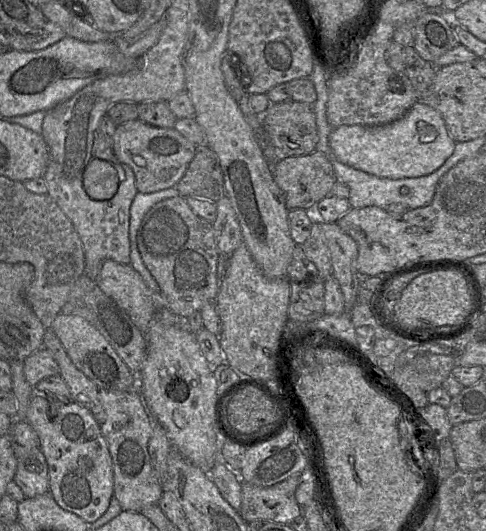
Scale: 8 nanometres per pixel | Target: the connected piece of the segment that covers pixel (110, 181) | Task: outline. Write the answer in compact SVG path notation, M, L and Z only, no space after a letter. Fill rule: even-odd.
M92 159L84 171L83 186L91 199L110 200L118 190L118 173L109 162L102 159Z

